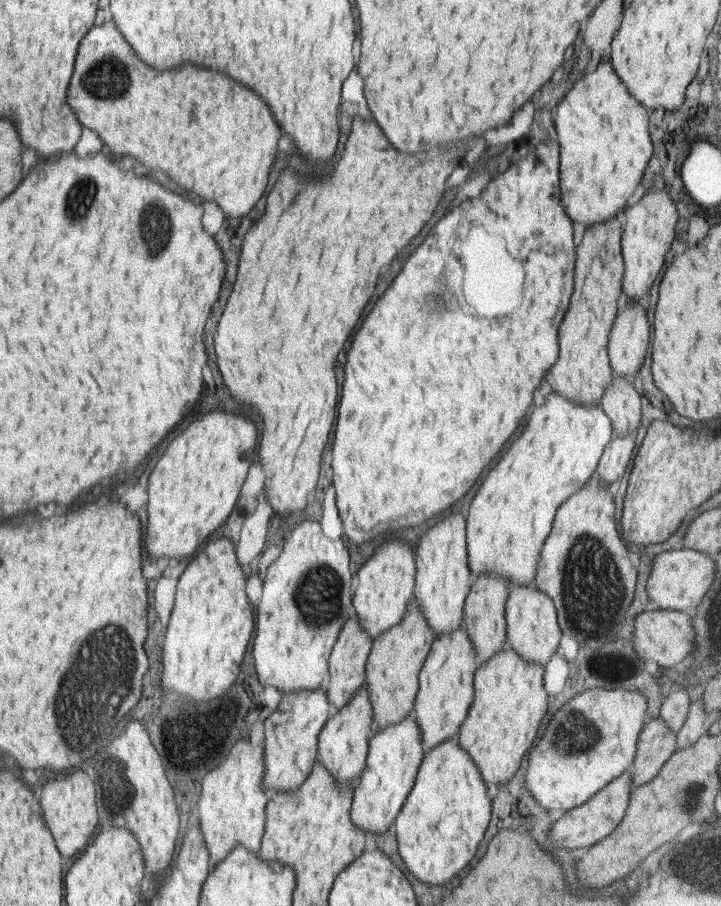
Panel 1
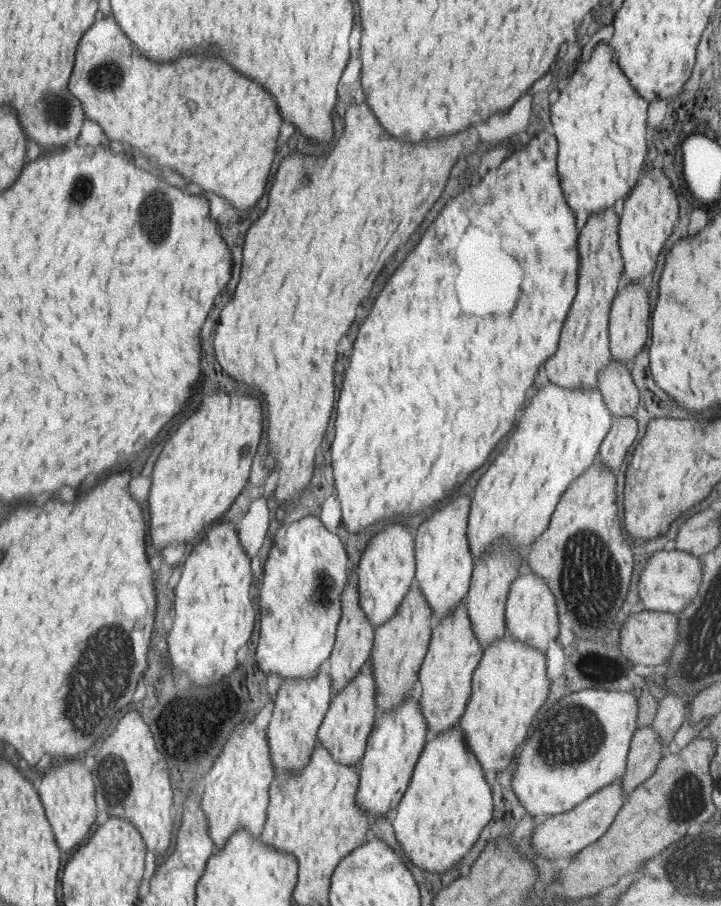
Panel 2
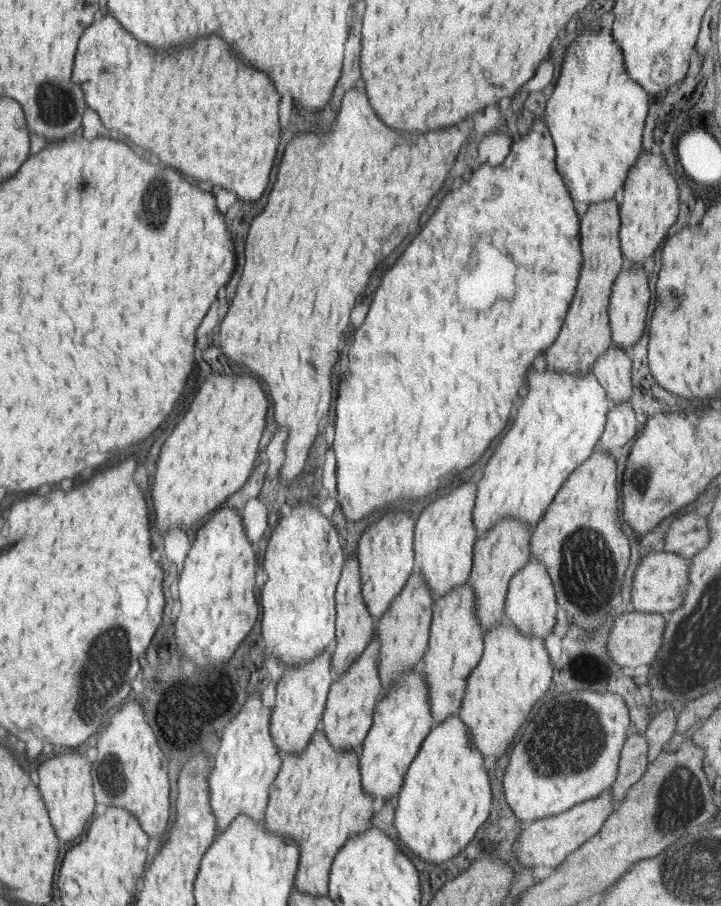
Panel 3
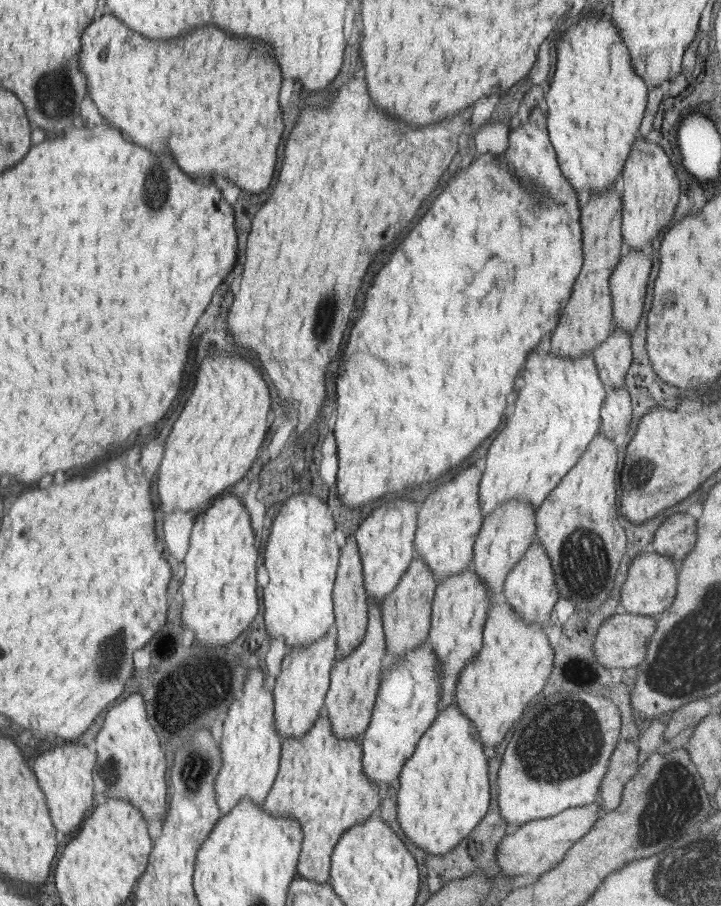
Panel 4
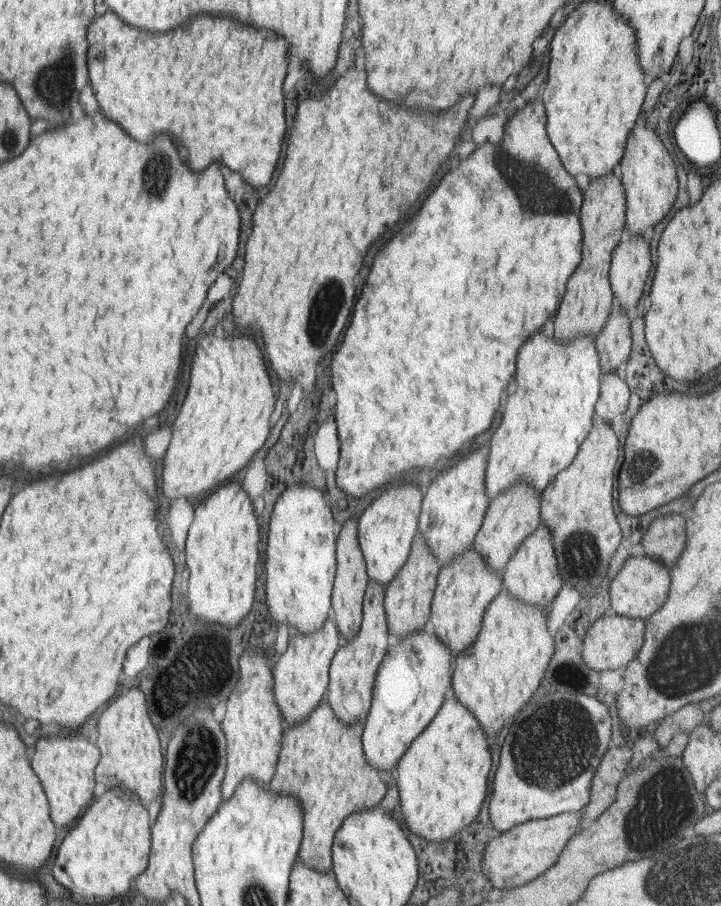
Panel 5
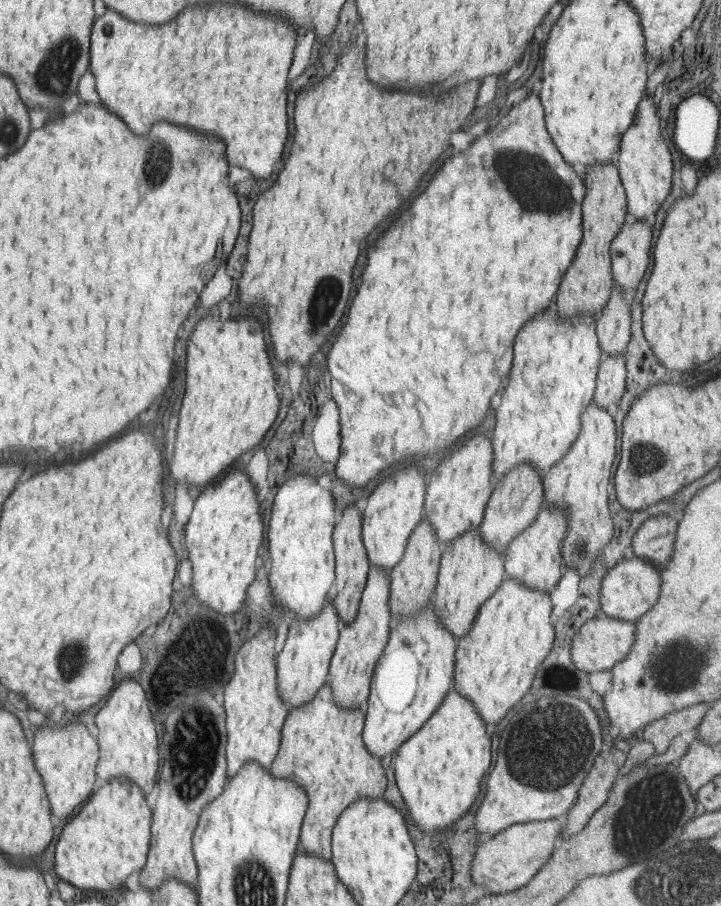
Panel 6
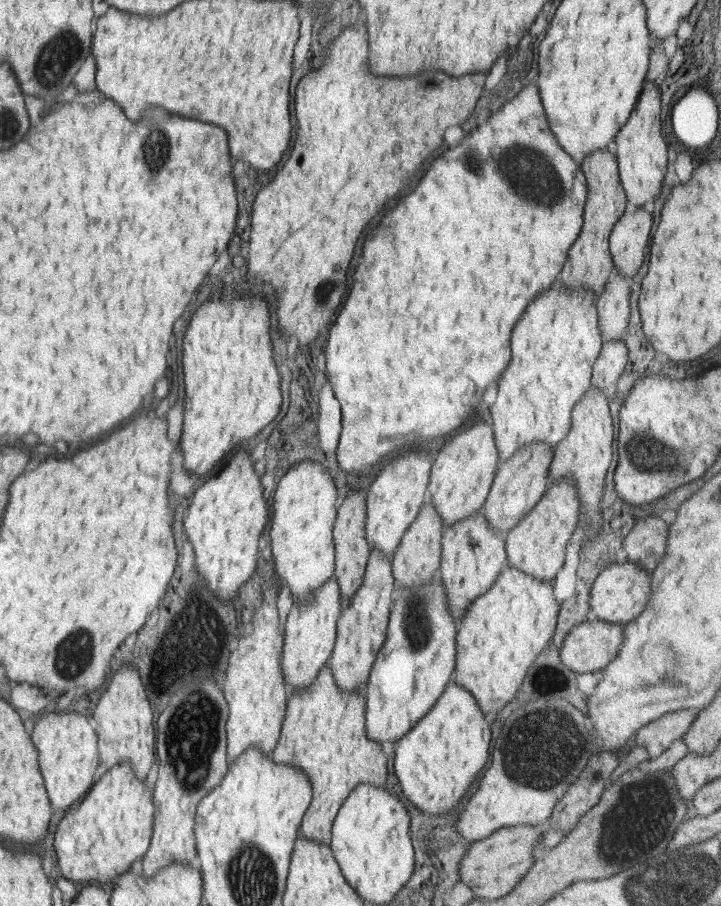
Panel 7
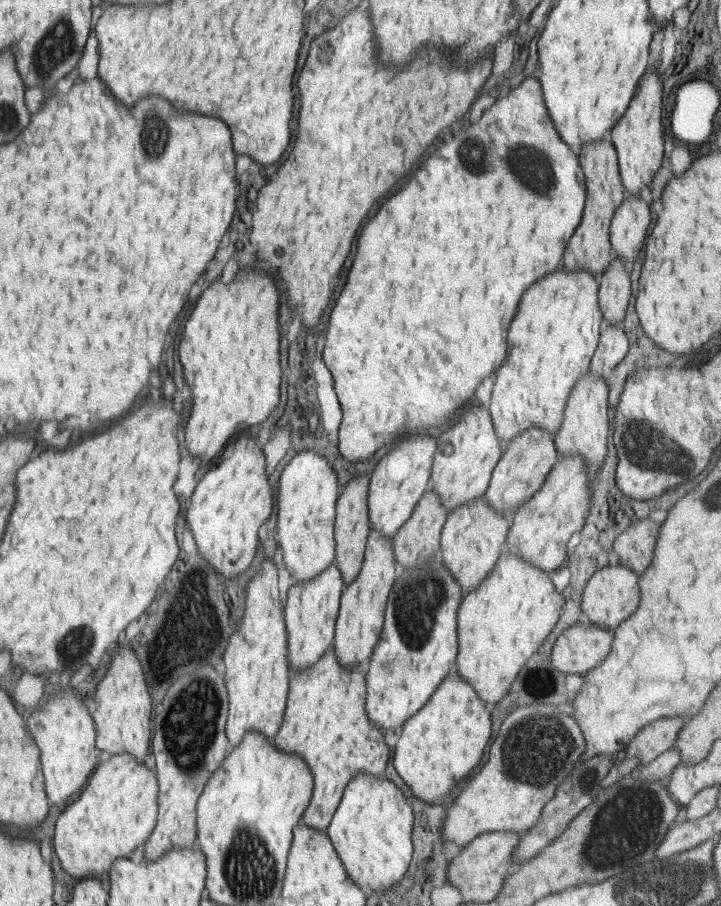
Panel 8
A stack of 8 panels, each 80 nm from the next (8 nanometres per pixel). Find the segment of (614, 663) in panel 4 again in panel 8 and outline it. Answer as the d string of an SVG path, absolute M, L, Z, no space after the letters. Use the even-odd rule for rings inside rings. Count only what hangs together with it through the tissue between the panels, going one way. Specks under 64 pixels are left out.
M583 620L567 628L556 639L551 663L563 673L583 675L606 660L614 637L614 630Z

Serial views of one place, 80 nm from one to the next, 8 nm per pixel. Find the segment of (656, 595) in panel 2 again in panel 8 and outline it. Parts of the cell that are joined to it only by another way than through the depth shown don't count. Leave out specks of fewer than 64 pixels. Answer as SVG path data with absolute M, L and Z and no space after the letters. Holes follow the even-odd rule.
M622 563L617 566L606 566L596 571L583 588L583 620L592 622L595 626L614 630L638 608L640 599L639 575Z

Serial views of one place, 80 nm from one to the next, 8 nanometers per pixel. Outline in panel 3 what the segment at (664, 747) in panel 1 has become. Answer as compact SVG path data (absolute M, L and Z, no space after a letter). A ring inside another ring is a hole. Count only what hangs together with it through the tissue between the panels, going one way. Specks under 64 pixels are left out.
M631 733L627 736L627 742L624 743L620 755L618 777L610 788L616 805L623 801L631 786L642 779L646 769L648 769L648 762L650 762L649 745L646 742L646 736Z

